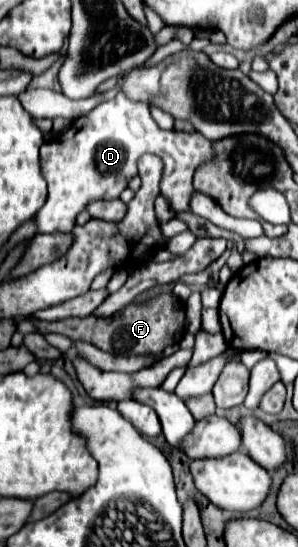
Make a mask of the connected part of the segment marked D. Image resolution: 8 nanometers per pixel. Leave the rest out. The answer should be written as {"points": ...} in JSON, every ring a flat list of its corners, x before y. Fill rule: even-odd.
{"points":[[117,94,113,100,103,102,97,108,93,108,87,116,73,120,71,128,65,134,57,136,55,140,45,142,41,146,41,166,43,166,45,180,49,184,49,196,47,196,45,206,33,218,37,232,71,232,75,226,75,216,81,210,85,210,85,206,91,200,119,198,119,194,127,188,127,182,137,174,139,156,147,154,147,152,163,158,165,170,163,170,163,180,161,180,161,194,171,202,171,208,175,212,189,210,189,198,193,194,193,184,191,184,193,172,199,164,203,164,207,160,207,156,211,156,211,142,197,132,185,134,185,132,161,130,155,124,147,104,131,102,123,94]]}

